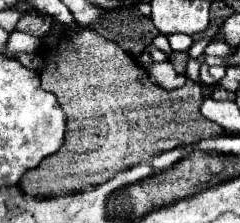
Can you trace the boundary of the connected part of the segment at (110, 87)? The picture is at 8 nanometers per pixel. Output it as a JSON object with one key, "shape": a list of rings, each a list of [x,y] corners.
{"shape":[[[81,28],[75,36],[63,38],[55,50],[45,54],[45,64],[47,70],[41,72],[41,88],[55,94],[61,108],[67,112],[67,136],[65,146],[59,148],[59,152],[47,156],[39,168],[23,174],[19,188],[29,196],[47,198],[51,194],[63,196],[71,192],[83,192],[111,180],[121,170],[127,170],[155,154],[223,134],[217,124],[205,120],[199,112],[203,102],[203,88],[199,82],[187,80],[183,88],[165,90],[153,84],[147,70],[127,56],[119,44],[103,40],[103,36],[97,32]]]}

